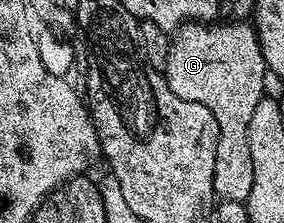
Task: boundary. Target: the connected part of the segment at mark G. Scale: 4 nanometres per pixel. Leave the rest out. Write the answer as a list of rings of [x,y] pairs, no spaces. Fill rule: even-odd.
[[[232,19],[229,22],[229,25],[213,24],[212,33],[204,33],[206,25],[203,21],[189,21],[181,25],[171,38],[170,55],[162,72],[170,91],[181,94],[188,101],[210,107],[214,119],[220,124],[218,151],[214,159],[214,194],[222,195],[226,201],[244,203],[247,202],[247,197],[249,200],[253,196],[257,188],[254,183],[254,159],[250,155],[248,124],[254,115],[254,107],[258,107],[260,100],[266,96],[264,77],[268,73],[268,64],[262,55],[255,24],[244,19]]]

